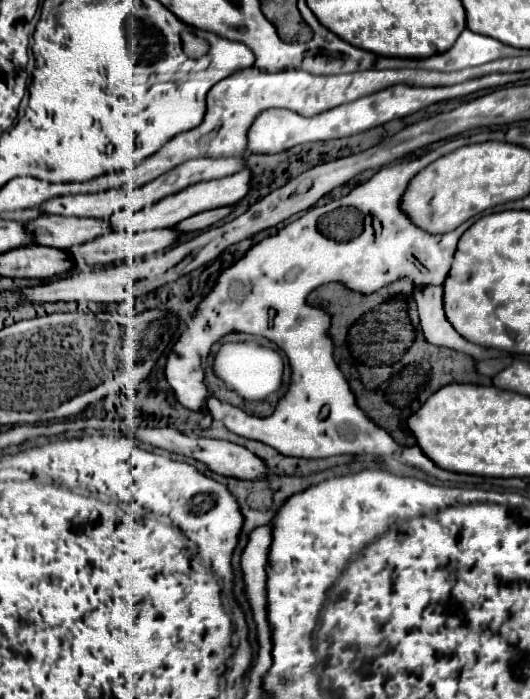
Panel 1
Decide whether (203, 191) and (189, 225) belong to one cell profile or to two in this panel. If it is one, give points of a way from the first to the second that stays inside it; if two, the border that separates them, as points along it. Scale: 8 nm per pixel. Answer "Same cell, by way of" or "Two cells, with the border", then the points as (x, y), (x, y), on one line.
Two cells, with the border (173, 228), (178, 222), (186, 220), (190, 216), (200, 214), (200, 212), (224, 206), (234, 206)

